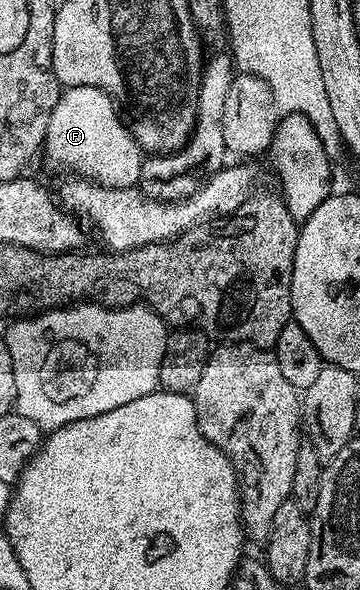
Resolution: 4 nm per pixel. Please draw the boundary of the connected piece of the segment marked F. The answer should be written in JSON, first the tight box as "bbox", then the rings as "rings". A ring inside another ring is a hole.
{"bbox":[44,87,144,187],"rings":[[[66,87],[56,101],[56,109],[52,109],[52,117],[48,121],[44,156],[50,163],[58,167],[71,167],[74,173],[93,177],[104,187],[133,187],[142,178],[142,160],[144,152],[134,140],[134,132],[129,126],[122,124],[118,116],[119,108],[115,100],[110,98],[104,89],[99,87]]]}

